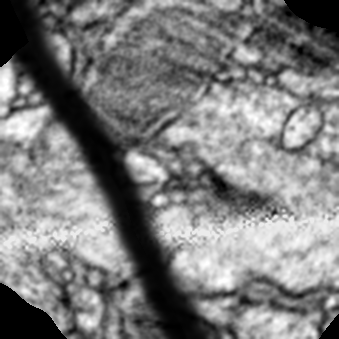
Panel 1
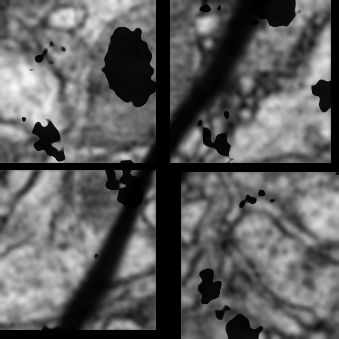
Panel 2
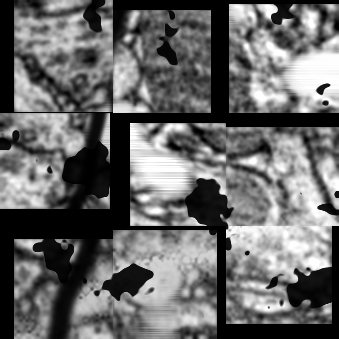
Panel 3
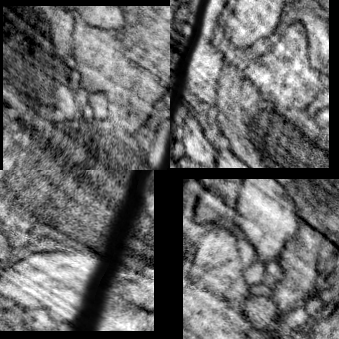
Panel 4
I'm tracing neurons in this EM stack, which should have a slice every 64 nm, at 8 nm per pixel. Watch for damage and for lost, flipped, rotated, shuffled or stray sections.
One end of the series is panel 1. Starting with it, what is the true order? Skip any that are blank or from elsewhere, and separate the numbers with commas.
1, 4, 2, 3

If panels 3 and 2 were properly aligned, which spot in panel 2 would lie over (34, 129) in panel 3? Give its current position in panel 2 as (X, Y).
(305, 125)

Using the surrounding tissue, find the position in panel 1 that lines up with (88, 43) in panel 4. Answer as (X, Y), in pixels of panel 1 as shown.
(276, 107)

